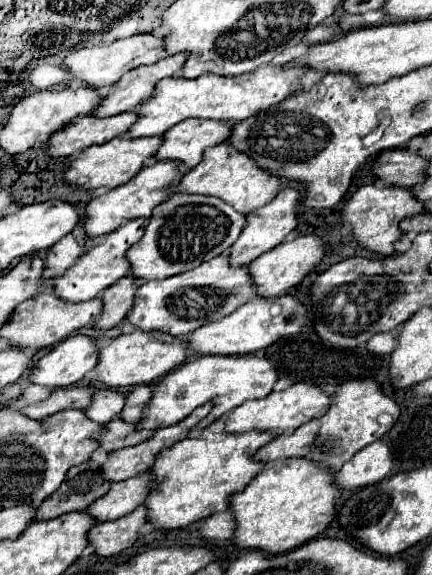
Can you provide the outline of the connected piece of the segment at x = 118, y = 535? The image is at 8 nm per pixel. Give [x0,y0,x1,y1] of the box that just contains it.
[87,506,145,556]

